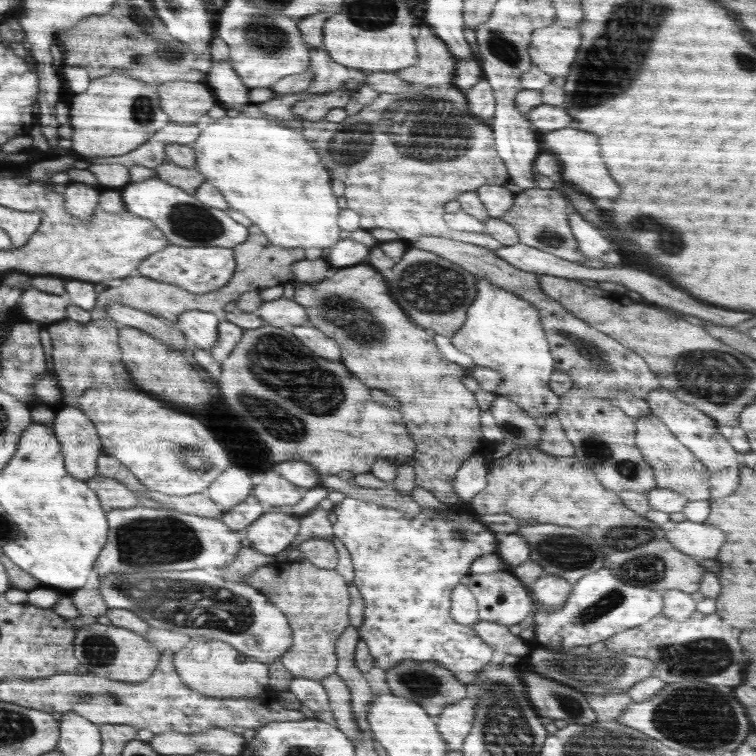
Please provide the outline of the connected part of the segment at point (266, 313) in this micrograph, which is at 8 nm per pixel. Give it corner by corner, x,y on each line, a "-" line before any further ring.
290,299
264,301
253,313
264,322
283,329
309,324
305,308

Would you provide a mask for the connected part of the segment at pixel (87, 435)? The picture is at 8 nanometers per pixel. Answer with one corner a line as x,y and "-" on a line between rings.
59,408
52,426
66,472
85,481
98,474
97,458
102,454
102,447
92,421
76,408

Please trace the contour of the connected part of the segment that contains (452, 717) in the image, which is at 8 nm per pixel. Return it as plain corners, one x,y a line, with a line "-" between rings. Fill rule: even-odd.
466,698
460,702
449,703
444,707
436,719
436,730
440,738
447,742
449,751
461,750
462,742
468,736
472,723
474,723
474,708
476,700

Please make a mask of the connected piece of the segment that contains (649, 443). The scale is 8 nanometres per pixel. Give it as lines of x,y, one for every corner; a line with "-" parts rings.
650,413
644,418
636,420
635,443
642,453
644,460
652,467
657,486
675,490
683,494
689,501
710,500
710,487
708,482
710,473
703,462
700,462
696,455
686,448
677,436
661,421
659,416

